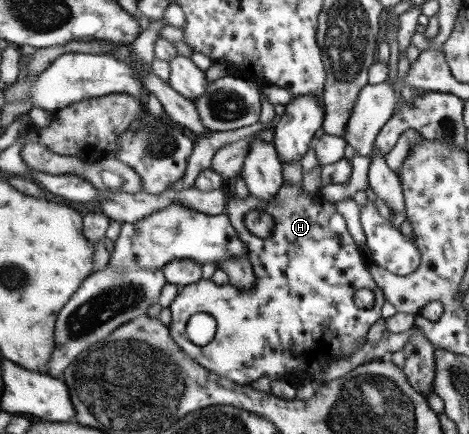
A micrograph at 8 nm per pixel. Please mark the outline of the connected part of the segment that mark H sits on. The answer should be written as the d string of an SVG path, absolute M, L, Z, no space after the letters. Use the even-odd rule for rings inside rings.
M285 182L276 199L272 199L270 203L250 195L246 199L240 199L233 194L228 200L226 215L240 234L239 238L248 245L249 260L256 274L256 285L252 289L239 290L232 284L218 285L212 280L202 278L180 287L169 306L172 313L169 325L172 338L205 368L236 383L247 385L267 377L271 381L286 380L296 385L310 381L317 387L324 383L319 381L320 373L355 351L363 343L362 337L366 338L370 327L382 319L382 307L387 297L370 270L374 261L371 263L372 259L360 251L356 235L349 230L346 219L340 215L334 202L326 201L322 194L319 198L312 199L302 185ZM256 208L269 211L275 219L274 236L262 239L246 228L244 219ZM360 289L371 289L375 293L376 303L372 309L360 309L356 305L356 293ZM195 313L209 313L216 317L217 333L208 345L196 345L187 337L188 322Z

